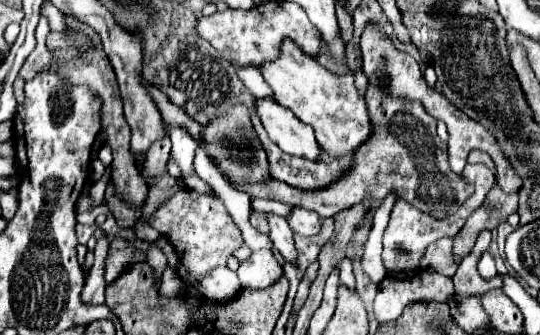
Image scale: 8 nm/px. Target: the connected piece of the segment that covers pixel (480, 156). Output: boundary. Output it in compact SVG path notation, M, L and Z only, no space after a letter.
M473 150L471 154L469 154L469 158L467 158L467 162L477 162L477 164L485 164L489 170L493 170L495 172L495 164L493 164L493 160L485 154L485 152L479 152L479 150Z

